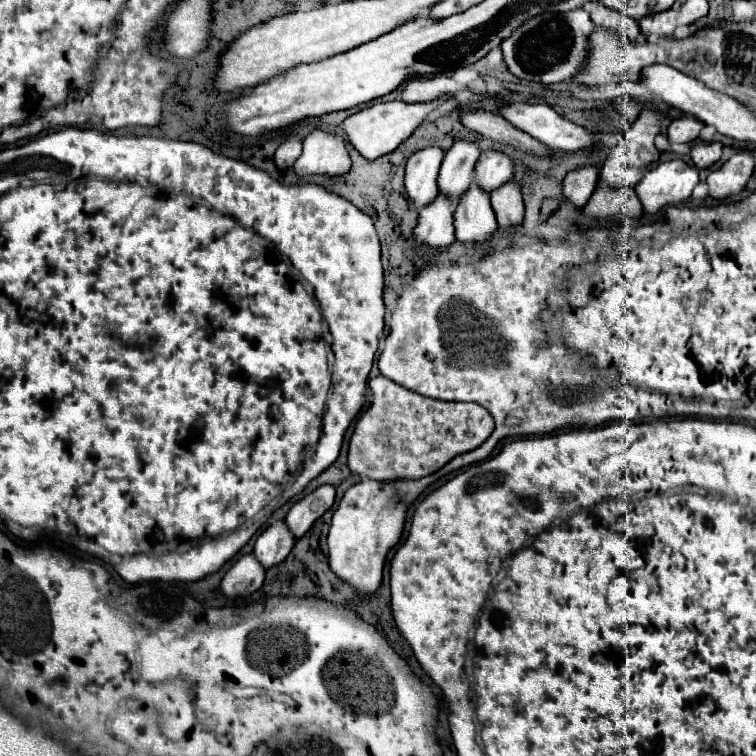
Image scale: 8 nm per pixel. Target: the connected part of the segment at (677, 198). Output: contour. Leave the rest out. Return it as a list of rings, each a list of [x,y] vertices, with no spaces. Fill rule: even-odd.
[[[666,161],[666,163],[660,163],[656,169],[644,173],[640,185],[636,187],[636,193],[642,203],[642,211],[646,215],[654,215],[666,205],[678,205],[678,203],[688,201],[692,195],[692,189],[696,185],[698,185],[698,169],[696,167],[690,167],[684,161]]]

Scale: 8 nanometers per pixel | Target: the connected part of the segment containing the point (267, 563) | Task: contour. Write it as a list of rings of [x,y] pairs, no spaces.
[[[278,521],[274,525],[270,525],[258,539],[254,545],[254,557],[260,561],[260,565],[264,569],[270,569],[278,563],[282,563],[290,549],[294,547],[296,539],[290,535],[288,527],[284,525],[284,521]]]

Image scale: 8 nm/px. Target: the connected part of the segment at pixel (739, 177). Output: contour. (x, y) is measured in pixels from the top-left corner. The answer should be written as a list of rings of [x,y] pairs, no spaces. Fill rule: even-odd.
[[[748,151],[736,153],[730,161],[726,161],[718,171],[712,171],[706,179],[708,195],[724,201],[732,195],[738,195],[746,189],[746,183],[754,169],[754,157]]]

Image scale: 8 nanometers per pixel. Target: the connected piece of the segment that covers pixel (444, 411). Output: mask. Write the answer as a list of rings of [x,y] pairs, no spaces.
[[[382,375],[370,379],[368,385],[372,391],[372,403],[368,411],[358,419],[348,449],[348,467],[354,475],[374,481],[420,479],[436,473],[456,455],[480,447],[494,431],[492,415],[478,403],[450,403],[450,401],[436,401],[430,397],[422,397]]]

